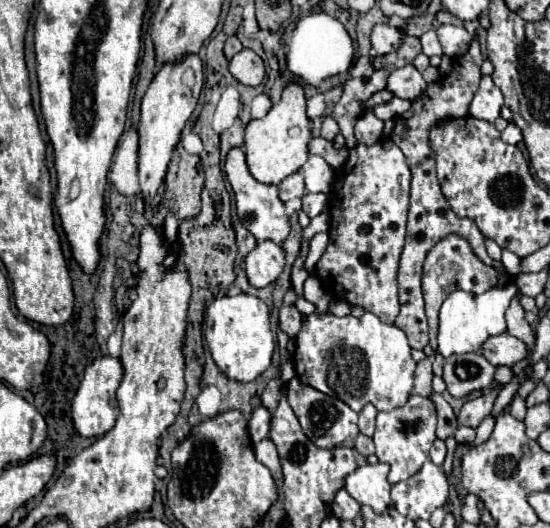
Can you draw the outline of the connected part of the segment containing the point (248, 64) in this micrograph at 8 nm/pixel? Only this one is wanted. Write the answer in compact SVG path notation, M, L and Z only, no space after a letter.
M243 49L231 59L229 61L229 71L239 83L249 85L249 87L257 87L265 77L263 59L251 49Z

